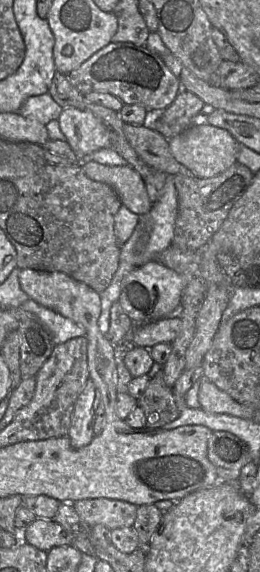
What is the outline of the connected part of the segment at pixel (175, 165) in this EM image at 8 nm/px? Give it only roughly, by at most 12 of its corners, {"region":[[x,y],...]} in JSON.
{"region":[[124,123],[126,139],[153,170],[194,176],[172,155],[169,140],[143,125]]}

